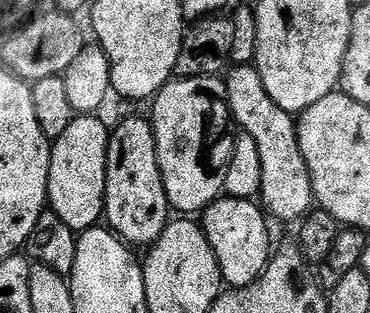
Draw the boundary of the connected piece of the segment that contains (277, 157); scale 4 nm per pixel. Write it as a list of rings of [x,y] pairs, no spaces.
[[[234,67],[228,73],[225,89],[229,95],[229,111],[236,127],[241,128],[244,135],[255,138],[259,146],[259,162],[263,170],[259,200],[264,211],[274,221],[304,221],[314,211],[315,197],[309,167],[299,146],[297,120],[290,113],[284,112],[271,98],[271,94],[267,94],[263,78],[257,73],[256,67]]]

